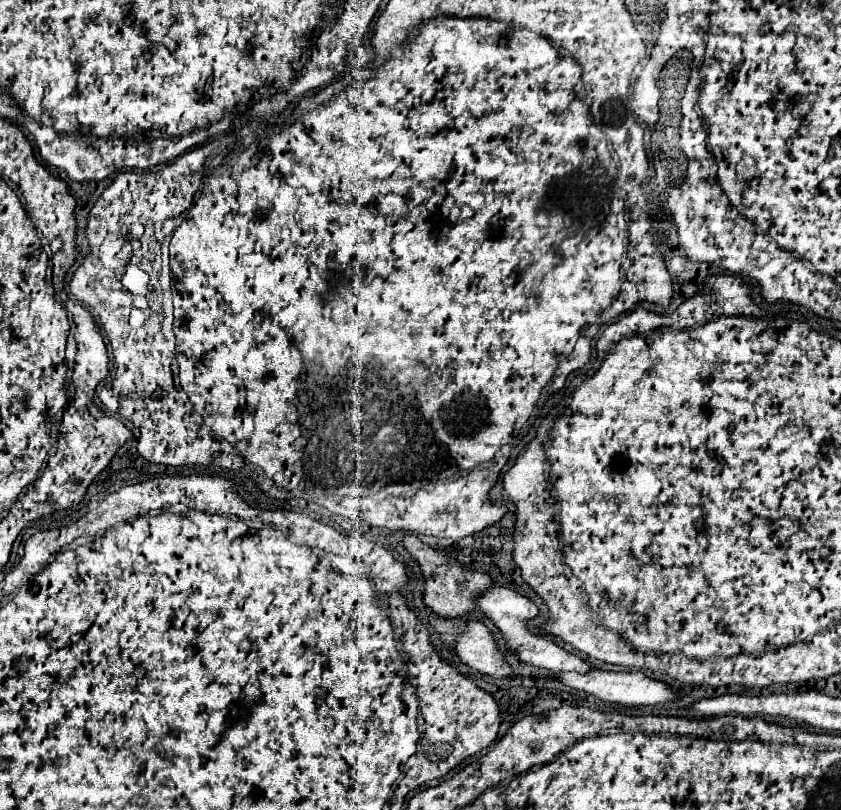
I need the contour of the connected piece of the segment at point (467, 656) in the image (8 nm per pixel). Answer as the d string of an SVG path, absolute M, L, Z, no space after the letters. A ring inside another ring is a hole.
M468 621L468 631L458 639L456 651L462 663L480 671L482 675L504 679L512 675L512 667L504 661L504 653L498 649L492 633L482 621Z

